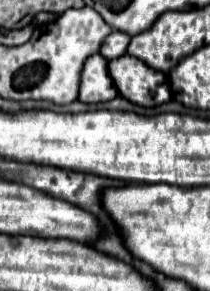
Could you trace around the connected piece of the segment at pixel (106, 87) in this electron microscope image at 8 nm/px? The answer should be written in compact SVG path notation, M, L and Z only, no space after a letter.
M94 54L84 62L82 80L80 80L80 96L78 100L88 104L98 104L116 98L116 88L112 86L112 78L108 78L108 60L102 54Z

